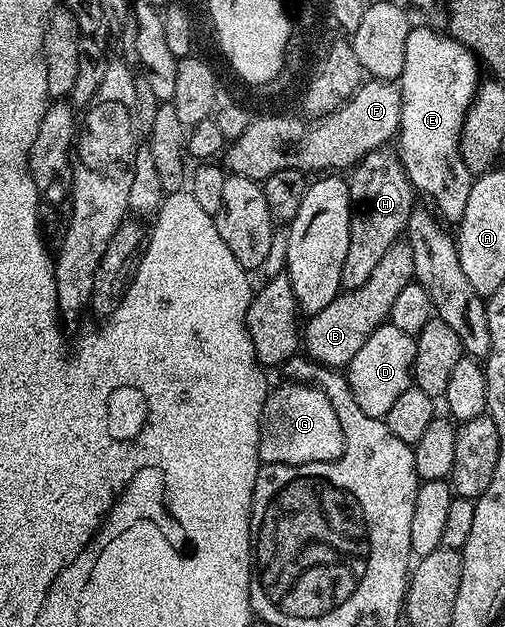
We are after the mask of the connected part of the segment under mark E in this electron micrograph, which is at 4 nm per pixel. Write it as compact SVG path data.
M418 24L411 28L408 43L404 43L404 71L400 78L402 111L396 138L397 154L410 180L410 188L415 194L429 195L436 205L435 212L446 223L461 221L464 207L468 207L468 191L472 191L474 182L468 167L464 167L458 144L466 112L477 92L478 69L478 58L449 32L437 33Z

